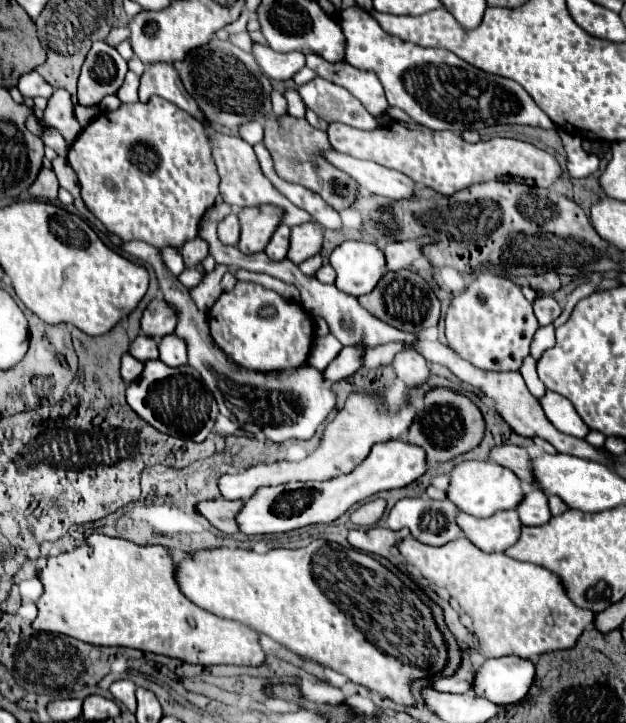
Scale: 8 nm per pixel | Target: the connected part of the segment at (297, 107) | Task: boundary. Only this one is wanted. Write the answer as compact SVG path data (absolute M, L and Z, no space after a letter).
M288 89L288 91L284 93L284 97L288 99L288 113L290 113L292 117L296 117L296 119L304 117L304 103L302 103L302 97L298 95L298 91Z

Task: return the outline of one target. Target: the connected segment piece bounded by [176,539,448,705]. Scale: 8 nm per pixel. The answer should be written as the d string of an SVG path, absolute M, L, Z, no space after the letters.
M316 539L308 547L302 547L302 549L272 549L268 553L264 553L264 555L248 551L248 549L200 551L200 553L194 555L194 559L188 559L188 557L182 559L178 563L176 575L178 575L178 585L184 591L184 595L190 601L194 601L196 605L200 605L202 609L206 609L206 611L210 611L210 613L214 613L218 617L234 619L238 623L244 623L244 625L256 629L258 633L270 635L272 639L276 639L278 643L282 643L290 651L298 653L300 657L312 659L312 661L316 661L320 665L326 665L326 667L346 675L350 681L354 681L358 685L364 685L366 689L378 691L380 695L392 699L398 705L416 705L416 697L412 695L412 683L418 681L418 679L434 679L438 673L442 673L442 669L448 663L448 647L444 645L444 637L442 637L442 631L438 629L438 625L434 621L432 609L410 587L406 587L390 569L386 569L382 563L378 563L374 557L370 557L370 555L366 555L362 551L350 549L350 547L342 547L338 543Z

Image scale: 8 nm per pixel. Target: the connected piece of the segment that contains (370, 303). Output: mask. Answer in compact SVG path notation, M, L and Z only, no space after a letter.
M402 269L396 273L388 271L382 277L382 281L374 287L374 291L368 295L362 295L358 301L362 303L364 309L368 309L380 321L384 321L396 329L408 331L408 333L418 333L422 329L434 327L440 317L440 301L434 295L434 291L420 275L416 275L408 269Z

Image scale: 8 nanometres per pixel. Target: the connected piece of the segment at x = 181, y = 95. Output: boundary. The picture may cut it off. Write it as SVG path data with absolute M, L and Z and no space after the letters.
M170 63L146 65L146 71L140 77L140 101L148 103L152 95L158 95L158 97L162 97L166 101L172 101L174 105L184 109L188 115L198 119L204 125L208 139L212 139L214 129L210 127L210 121L204 117L198 103L186 93L176 69Z

